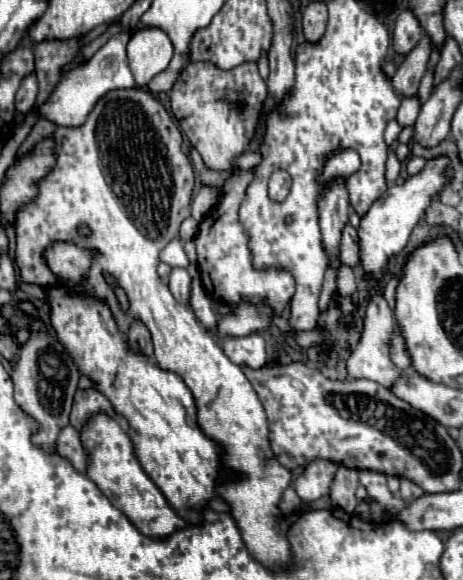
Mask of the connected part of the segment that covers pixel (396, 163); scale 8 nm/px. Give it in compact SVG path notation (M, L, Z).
M390 150L388 152L388 164L386 164L386 180L394 182L400 174L400 168L402 168L402 162L396 158L396 152Z

